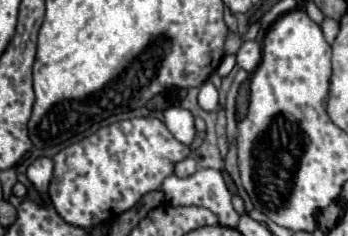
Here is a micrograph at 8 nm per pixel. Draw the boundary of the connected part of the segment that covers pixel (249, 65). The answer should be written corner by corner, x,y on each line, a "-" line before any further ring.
245,40
237,52
237,64
247,72
254,72
259,60
261,60
261,46
253,40

